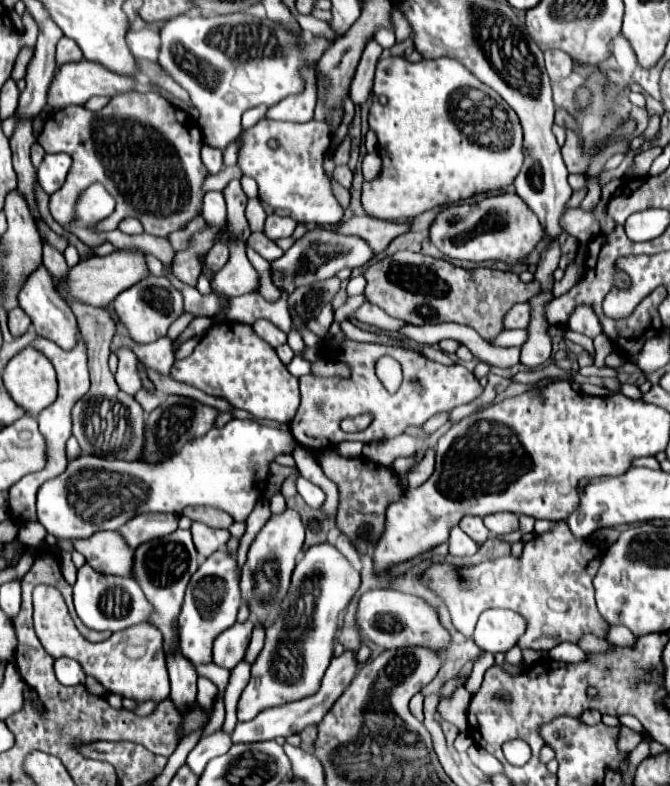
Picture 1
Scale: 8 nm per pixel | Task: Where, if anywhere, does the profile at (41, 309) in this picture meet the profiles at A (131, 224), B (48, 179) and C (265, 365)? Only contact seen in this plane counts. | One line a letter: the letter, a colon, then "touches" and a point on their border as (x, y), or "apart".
A: apart
B: apart
C: apart

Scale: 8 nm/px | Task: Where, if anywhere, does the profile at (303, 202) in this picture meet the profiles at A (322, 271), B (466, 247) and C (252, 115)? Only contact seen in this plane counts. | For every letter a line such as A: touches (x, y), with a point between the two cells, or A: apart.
A: touches (322, 226)
B: apart
C: touches (255, 123)

